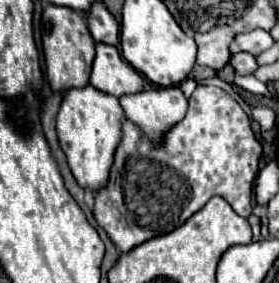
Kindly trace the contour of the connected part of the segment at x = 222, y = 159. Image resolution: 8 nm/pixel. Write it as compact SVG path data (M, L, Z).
M197 85L197 89L195 89L193 95L191 95L191 101L189 101L189 111L187 111L187 115L183 117L183 121L179 121L177 125L173 125L173 127L165 133L161 145L155 145L155 143L153 143L153 141L151 141L151 139L149 139L133 121L129 121L129 119L123 123L121 131L123 131L123 135L121 135L121 141L119 141L119 145L117 145L117 149L115 149L115 161L113 161L113 167L111 167L109 181L107 181L107 185L103 185L103 187L99 187L99 189L95 191L93 215L95 215L97 223L99 223L99 227L103 227L103 229L107 231L107 235L111 237L111 241L113 241L123 253L129 251L129 249L133 249L135 245L139 245L139 243L143 243L143 241L155 237L155 235L173 231L177 225L185 223L193 213L197 213L213 195L221 195L223 199L227 199L229 205L231 205L241 217L249 217L249 215L251 215L251 209L253 209L253 207L251 207L251 189L253 189L253 181L255 181L257 171L259 171L261 143L255 139L255 135L253 135L253 131L251 131L251 121L249 121L247 113L245 113L245 111L241 109L241 105L239 105L227 91L223 91L221 87Z

